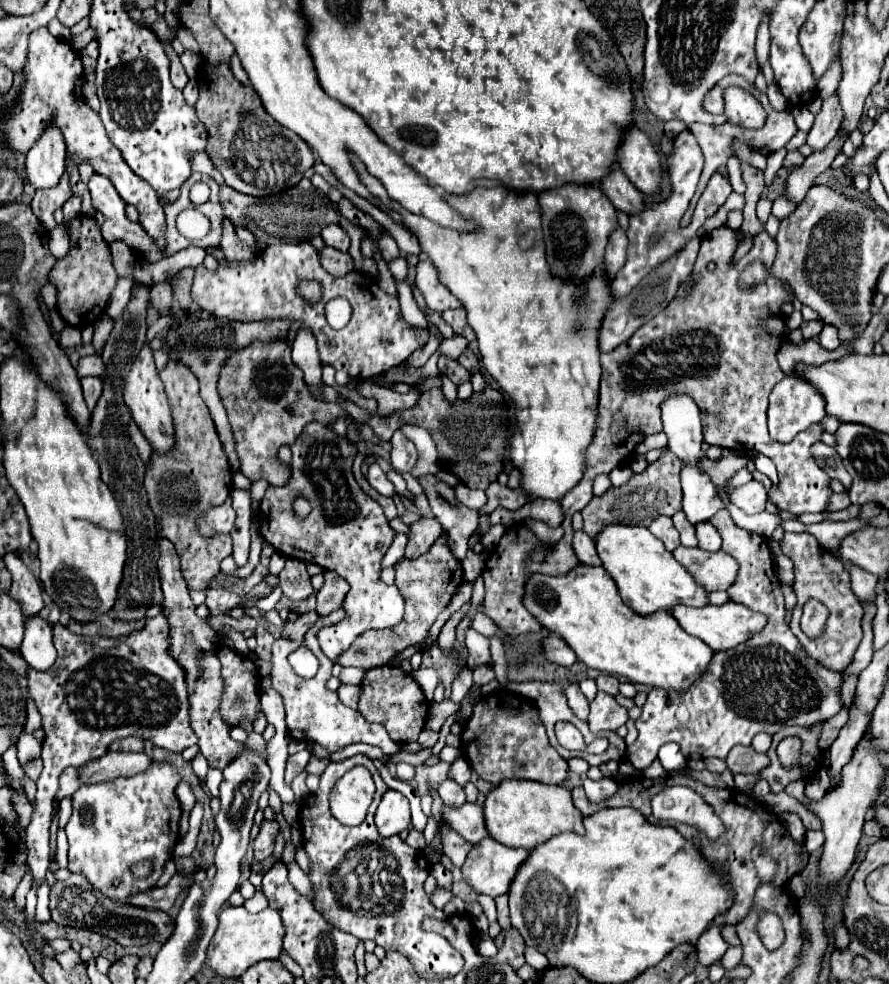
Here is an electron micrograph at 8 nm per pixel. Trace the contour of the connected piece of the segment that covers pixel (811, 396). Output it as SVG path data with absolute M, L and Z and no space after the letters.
M786 375L780 383L774 385L770 393L770 407L768 407L768 429L772 439L788 443L792 441L802 429L816 425L824 419L824 399L804 383L804 379L796 379L796 375Z

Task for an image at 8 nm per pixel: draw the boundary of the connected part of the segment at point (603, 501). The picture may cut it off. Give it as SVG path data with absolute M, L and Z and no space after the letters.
M666 451L658 461L650 463L644 473L634 475L626 485L610 487L604 495L592 497L588 507L582 509L584 531L594 539L608 523L648 525L652 519L660 515L672 517L676 511L680 511L680 499L682 499L680 471L682 471L682 461L672 451Z

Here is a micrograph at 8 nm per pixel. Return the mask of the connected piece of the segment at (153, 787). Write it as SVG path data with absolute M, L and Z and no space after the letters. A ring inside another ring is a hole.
M154 761L148 771L134 777L80 787L72 795L74 811L64 827L70 843L68 869L86 875L96 889L112 899L126 899L132 893L152 889L178 841L178 821L182 813L174 795L178 783L180 777L170 765ZM140 861L152 861L152 873L144 879L136 879L130 871L132 865ZM114 879L122 883L114 887Z

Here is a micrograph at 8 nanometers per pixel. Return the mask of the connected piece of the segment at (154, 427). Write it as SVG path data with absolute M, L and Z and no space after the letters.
M144 345L142 351L138 353L138 357L136 357L136 361L132 365L132 371L130 371L128 379L126 379L124 403L130 407L136 425L146 435L150 445L154 445L158 451L168 451L174 445L174 429L172 429L170 407L168 407L168 401L166 401L164 385L162 385L162 381L158 377L158 369L154 365L152 349L148 345Z

